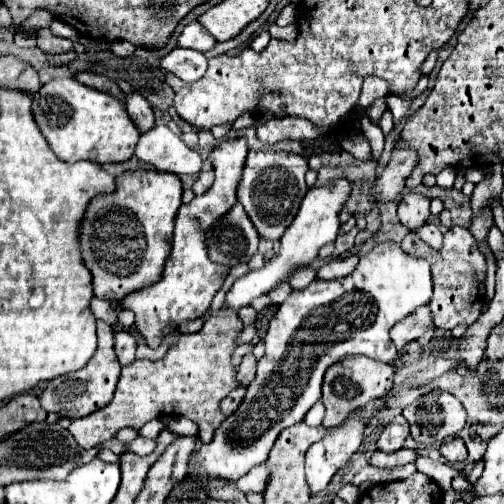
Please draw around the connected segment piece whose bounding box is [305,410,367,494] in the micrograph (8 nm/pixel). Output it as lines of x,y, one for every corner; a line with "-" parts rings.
353,410
337,428
327,428
327,434
313,444
305,454
305,474
311,494
325,490
333,474
359,450
367,424
361,410

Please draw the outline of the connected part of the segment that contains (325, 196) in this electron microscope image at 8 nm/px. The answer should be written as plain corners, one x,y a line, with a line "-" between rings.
339,178
335,184
327,184
321,188
311,188
307,192
307,196
303,198
295,220
281,236
279,252
271,260
267,260
263,268
249,270
245,276
237,278
233,282
233,286
229,288
229,292
225,294
225,306
233,312
239,312
243,306
251,306
251,302
255,298
269,294
277,284
285,282
291,272
309,266
317,258
317,252
321,250
321,246
335,242
339,226
341,226
339,224
339,210
343,206
343,202
347,200
349,190
351,190
351,184
347,178

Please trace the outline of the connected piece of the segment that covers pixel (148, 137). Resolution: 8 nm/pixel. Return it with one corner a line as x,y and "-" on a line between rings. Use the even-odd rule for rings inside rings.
153,126
149,132
141,134
135,156
143,162
153,164
161,172
171,172
177,176
199,174
203,164
199,152
191,150
167,126

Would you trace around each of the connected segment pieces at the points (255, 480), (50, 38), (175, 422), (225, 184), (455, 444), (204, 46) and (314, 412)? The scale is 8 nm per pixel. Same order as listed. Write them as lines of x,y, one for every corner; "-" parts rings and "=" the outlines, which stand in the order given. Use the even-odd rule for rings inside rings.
263,464
263,466
257,466
257,468
253,468
251,472
247,472
245,476
241,476
239,480
237,480
237,488
241,490
241,492
263,492
265,490
265,486
267,486
267,480
269,480
269,470
267,470
267,466
=
41,28
37,32
37,46
49,54
63,54
63,52
73,50
73,42
69,38
55,36
49,28
=
163,418
163,424
165,424
165,428
169,430
169,432
173,432
173,434
185,434
185,436
189,436
189,434
197,434
197,424
195,422
189,422
189,418
=
245,140
221,142
209,154
209,160
211,160
213,172
215,172
215,182
205,194
195,196
189,204
183,204
179,208
179,214
175,218
173,248
171,248
169,258
165,260
165,270
163,270
161,280
151,286
145,286
141,290
129,292
121,300
121,308
131,310
135,314
135,326
151,348
157,348
163,342
165,326
179,328
185,322
201,318
209,310
213,296
217,294
217,290
223,286
225,278
231,272
229,266
213,264
213,260
209,260
205,234
237,202
237,184
243,174
245,158
247,158
=
455,438
453,442
443,444
443,446
441,446
441,454
443,454
449,462
463,462
463,460
467,460
465,442
463,442
461,438
=
199,22
187,24
185,30
177,36
177,44
181,48
193,48
193,50
199,50
199,52
207,52
209,48
213,48
215,42
217,40
=
319,400
309,412
307,412
307,416
305,416
305,424
307,426
321,426
321,422
323,422
323,414
325,414
325,406
323,406
323,402

